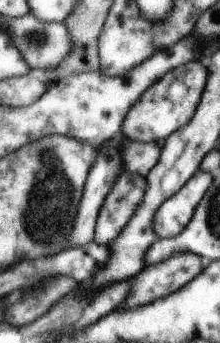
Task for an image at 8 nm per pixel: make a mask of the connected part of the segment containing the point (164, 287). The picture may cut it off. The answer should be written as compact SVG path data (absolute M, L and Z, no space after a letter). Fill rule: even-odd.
M177 253L177 257L169 261L151 267L147 265L133 279L137 281L137 289L133 289L133 297L129 297L125 305L119 305L119 309L133 309L161 299L181 289L189 279L193 279L199 273L199 269L201 269L199 256L192 253Z

